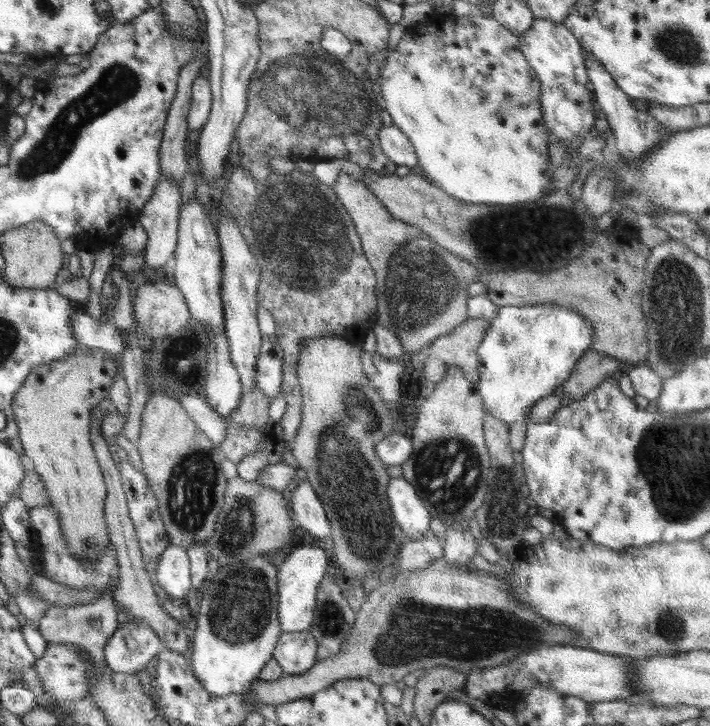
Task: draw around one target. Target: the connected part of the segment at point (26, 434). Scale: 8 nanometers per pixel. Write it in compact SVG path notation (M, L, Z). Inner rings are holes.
M79 347L70 355L65 360L52 365L41 365L32 370L14 394L12 408L23 454L32 460L34 471L42 478L48 490L50 505L58 512L60 530L64 532L64 542L68 544L66 548L78 563L95 564L106 552L110 539L104 514L107 486L90 440L88 412L92 411L92 407L99 407L100 401L109 396L110 385L114 381L114 375L118 373L120 363L102 349Z

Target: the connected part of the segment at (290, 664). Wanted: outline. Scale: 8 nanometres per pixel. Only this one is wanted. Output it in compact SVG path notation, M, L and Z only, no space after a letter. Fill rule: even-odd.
M309 631L283 633L276 644L273 658L286 675L302 674L310 670L316 660L317 643Z

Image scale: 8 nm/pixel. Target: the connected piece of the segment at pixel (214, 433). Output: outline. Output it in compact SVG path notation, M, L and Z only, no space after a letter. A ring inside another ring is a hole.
M202 393L182 396L178 400L182 408L188 412L188 416L192 418L192 422L204 432L204 436L212 442L214 447L219 448L226 438L226 426L229 419L218 415Z

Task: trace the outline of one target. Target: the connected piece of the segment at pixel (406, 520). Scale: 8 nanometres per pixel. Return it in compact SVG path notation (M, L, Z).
M394 478L388 484L388 498L394 514L394 522L410 540L421 539L430 529L430 514L420 502L414 486L404 478Z

